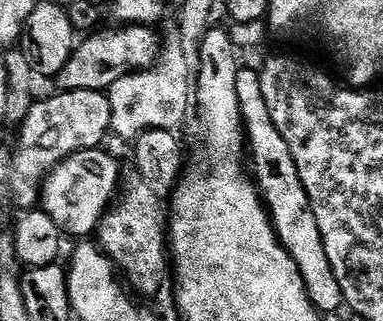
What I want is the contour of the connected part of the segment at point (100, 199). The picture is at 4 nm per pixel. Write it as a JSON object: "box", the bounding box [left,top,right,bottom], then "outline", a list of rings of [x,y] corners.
{"box":[40,147,119,238],"outline":[[[102,147],[85,149],[65,157],[55,169],[47,173],[46,180],[42,183],[40,208],[54,220],[56,227],[60,227],[67,238],[89,238],[97,230],[102,216],[119,192],[118,161],[104,150]]]}

